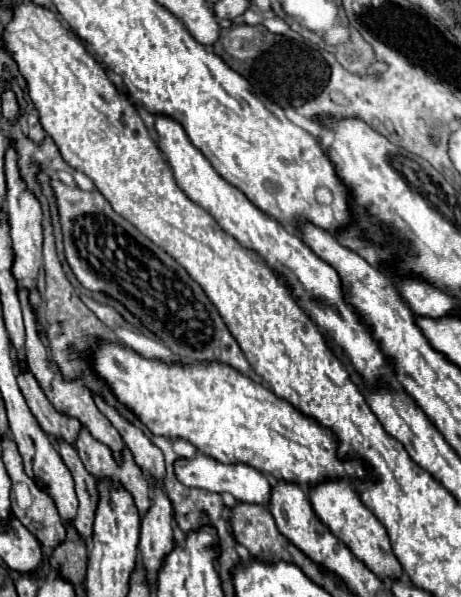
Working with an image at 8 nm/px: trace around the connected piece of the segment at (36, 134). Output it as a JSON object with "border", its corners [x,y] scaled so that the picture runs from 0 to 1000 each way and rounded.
{"border":[[[61,194],[61,211],[65,211],[65,218],[61,218],[61,231],[74,235],[74,238],[91,238],[95,228],[100,228],[100,221],[91,218],[91,211],[87,211],[87,204],[82,204],[78,194]]]}

